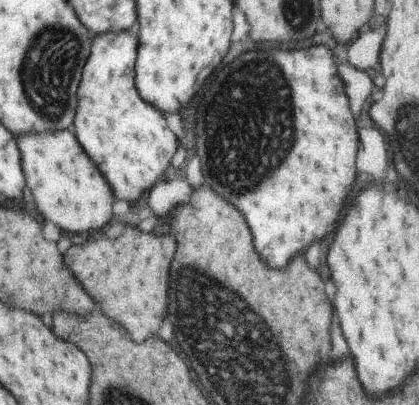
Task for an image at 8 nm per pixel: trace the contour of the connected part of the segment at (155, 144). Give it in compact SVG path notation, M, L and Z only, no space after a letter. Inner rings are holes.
M134 24L130 31L110 32L96 36L96 45L92 45L92 61L88 61L88 69L84 69L84 85L80 85L80 113L76 113L76 134L80 133L80 141L84 141L83 149L88 149L92 157L96 157L96 165L108 173L108 181L112 181L112 189L116 189L116 197L122 201L136 203L170 167L170 161L178 149L178 141L174 133L168 129L166 119L154 107L144 103L134 85L134 61L138 49L138 25Z

